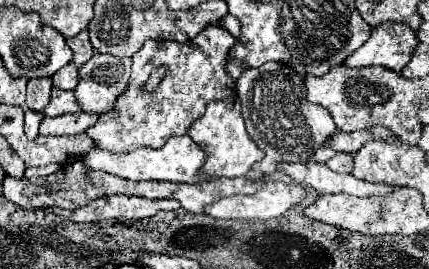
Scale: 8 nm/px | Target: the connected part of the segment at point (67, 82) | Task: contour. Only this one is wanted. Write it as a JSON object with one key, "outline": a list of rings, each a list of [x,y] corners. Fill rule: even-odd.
{"outline":[[[69,62],[69,64],[65,66],[65,68],[61,68],[59,72],[55,72],[55,74],[51,76],[51,80],[53,80],[53,86],[55,86],[55,88],[63,88],[63,90],[73,90],[73,88],[77,86],[77,82],[79,82],[75,64],[73,64],[73,62]]]}

